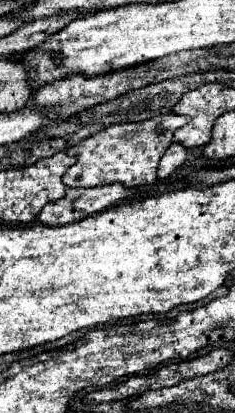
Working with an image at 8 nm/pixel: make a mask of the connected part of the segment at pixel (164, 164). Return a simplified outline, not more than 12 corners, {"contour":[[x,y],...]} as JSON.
{"contour":[[173,142],[163,154],[157,170],[167,178],[185,162],[185,148]]}

